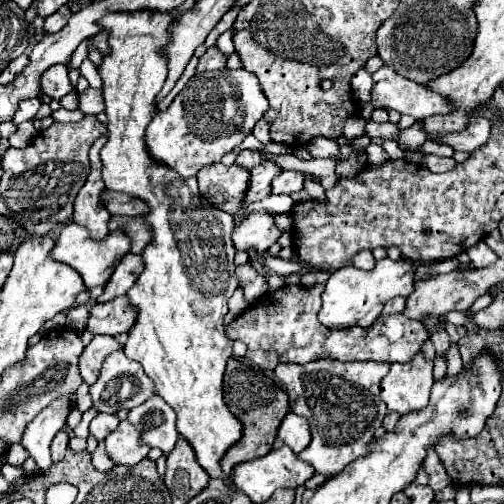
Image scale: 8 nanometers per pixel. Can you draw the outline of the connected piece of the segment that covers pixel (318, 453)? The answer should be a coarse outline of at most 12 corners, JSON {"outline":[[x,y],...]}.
{"outline":[[279,363],[313,441],[299,455],[333,477],[367,453],[389,365]]}

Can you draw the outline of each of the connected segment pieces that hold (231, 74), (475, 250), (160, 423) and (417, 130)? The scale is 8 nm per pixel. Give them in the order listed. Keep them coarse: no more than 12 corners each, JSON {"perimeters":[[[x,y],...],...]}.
{"perimeters":[[[245,69],[195,73],[145,129],[181,177],[233,151],[269,109]],[[482,240],[466,253],[476,268],[497,260],[495,253]],[[153,395],[127,419],[165,455],[179,439],[175,413]],[[415,121],[409,129],[401,131],[399,143],[407,143],[417,149],[425,143],[421,121]]]}

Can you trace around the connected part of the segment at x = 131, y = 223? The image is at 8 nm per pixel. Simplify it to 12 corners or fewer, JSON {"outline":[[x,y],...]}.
{"outline":[[111,217],[109,229],[123,229],[139,255],[153,241],[143,217]]}

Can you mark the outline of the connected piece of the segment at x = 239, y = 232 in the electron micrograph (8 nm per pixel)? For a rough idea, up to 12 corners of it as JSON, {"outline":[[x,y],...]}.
{"outline":[[269,211],[247,215],[233,231],[237,249],[265,253],[283,235]]}

